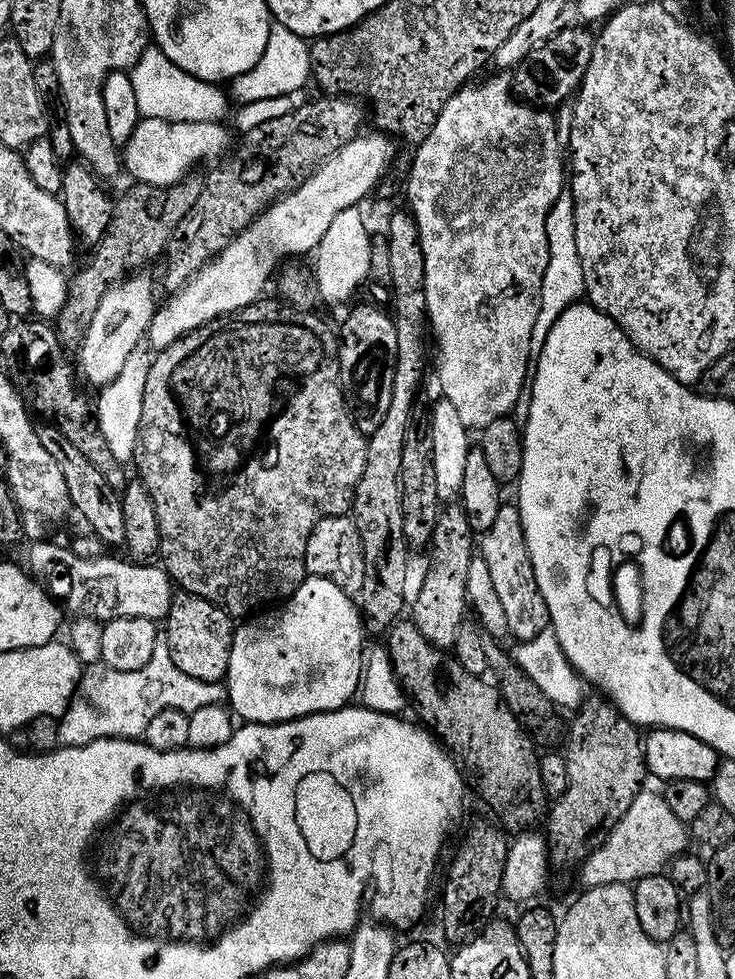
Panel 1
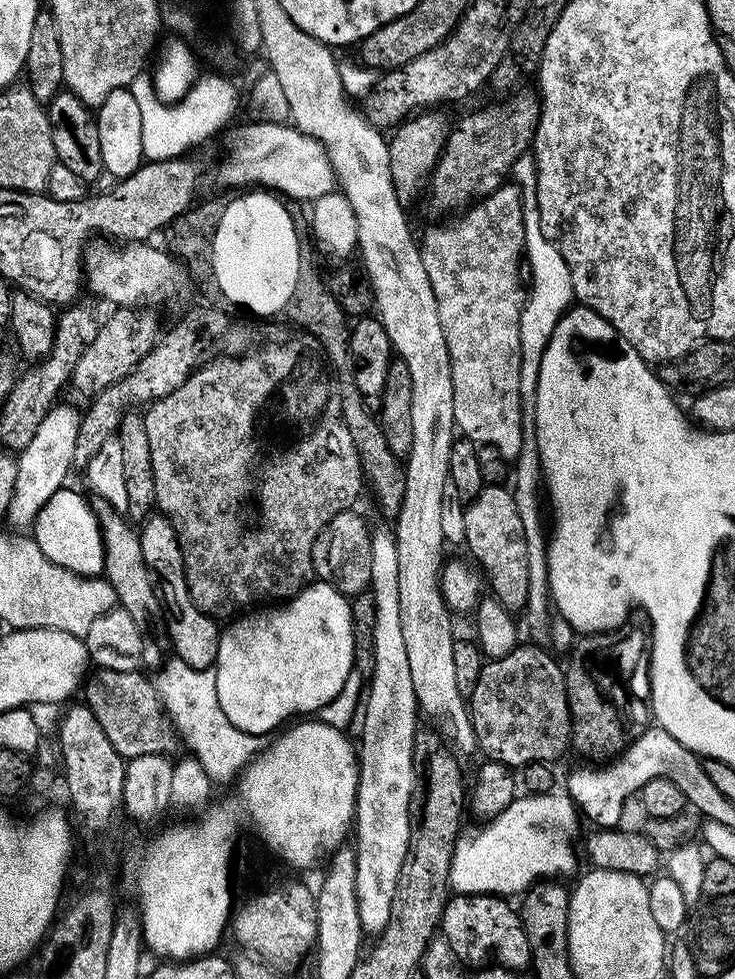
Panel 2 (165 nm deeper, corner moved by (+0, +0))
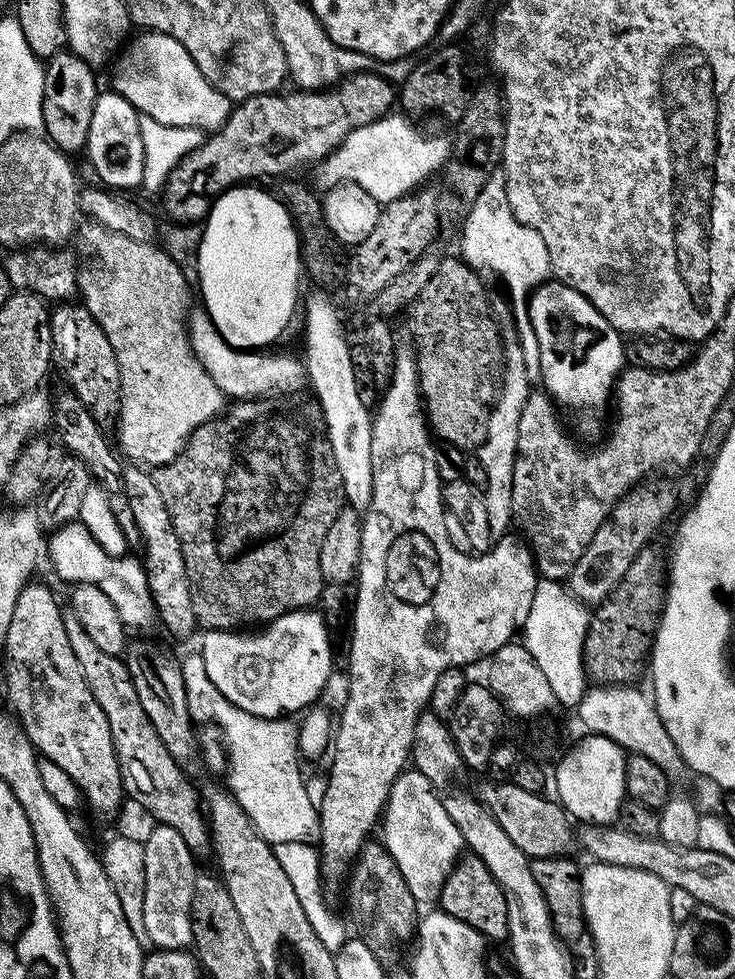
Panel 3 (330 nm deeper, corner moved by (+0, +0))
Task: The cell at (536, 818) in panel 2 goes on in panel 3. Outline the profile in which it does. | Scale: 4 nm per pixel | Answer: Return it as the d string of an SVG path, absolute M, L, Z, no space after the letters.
M405 770L394 782L382 817L382 843L394 858L410 894L421 905L439 901L440 891L466 845L458 826L446 814L443 799L434 791L430 778L415 770Z

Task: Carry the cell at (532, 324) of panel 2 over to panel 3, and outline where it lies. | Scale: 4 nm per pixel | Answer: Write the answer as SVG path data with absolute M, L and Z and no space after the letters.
M496 170L491 173L467 212L464 233L460 236L463 259L476 266L480 266L480 263L488 264L490 271L500 275L501 282L508 287L509 294L520 306L527 305L529 296L541 284L549 283L552 276L550 250L546 250L546 242L542 242L536 229L526 226L516 215L508 199L503 171Z

